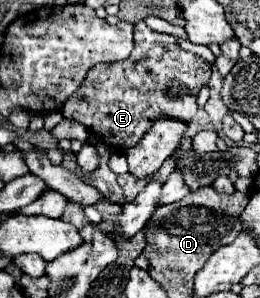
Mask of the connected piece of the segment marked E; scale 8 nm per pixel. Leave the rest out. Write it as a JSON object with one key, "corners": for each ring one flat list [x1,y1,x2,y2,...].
{"corners":[[138,22,134,28,134,50,130,58,96,64,84,78,82,86,64,102,62,116,88,126,98,132,108,146,122,150,134,146,146,134,154,116,166,114,192,120,198,110,198,92,208,80,210,68,200,56,182,50,170,40,170,34,154,32,144,22]]}

